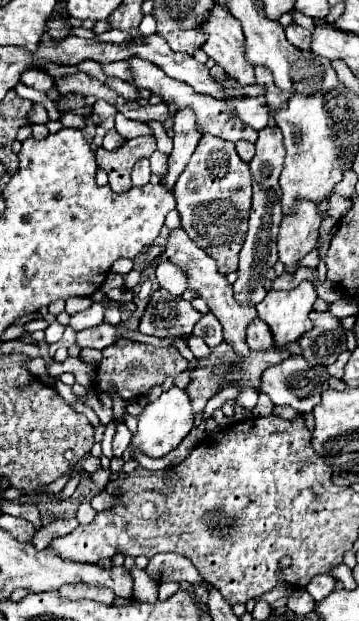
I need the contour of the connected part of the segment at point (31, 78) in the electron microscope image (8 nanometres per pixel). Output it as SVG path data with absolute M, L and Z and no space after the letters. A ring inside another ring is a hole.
M28 68L26 72L22 72L20 82L24 82L26 86L32 86L36 90L42 90L42 92L46 92L46 90L50 90L50 88L56 86L56 82L46 72L36 70L36 68Z

